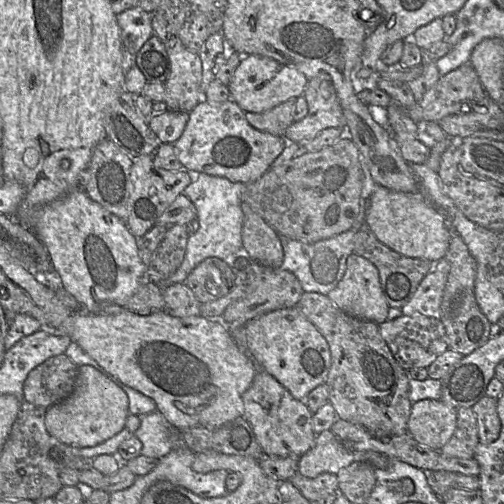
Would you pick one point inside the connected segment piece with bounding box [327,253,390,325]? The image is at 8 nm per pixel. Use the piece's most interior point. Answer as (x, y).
(359, 294)

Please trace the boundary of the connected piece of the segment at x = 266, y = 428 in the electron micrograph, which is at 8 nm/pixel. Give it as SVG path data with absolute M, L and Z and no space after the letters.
M257 366L251 386L244 392L244 416L251 424L263 452L269 457L300 458L315 444L312 412L304 401L298 400L276 378Z

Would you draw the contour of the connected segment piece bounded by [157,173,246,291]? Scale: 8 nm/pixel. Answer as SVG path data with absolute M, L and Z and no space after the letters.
M200 173L198 179L184 189L182 194L190 199L197 211L199 229L188 237L184 260L176 272L157 283L161 291L175 283L183 283L189 273L208 257L218 257L232 263L238 256L244 254L242 240L244 215L241 204L245 186L246 184L242 182L232 182L224 177Z

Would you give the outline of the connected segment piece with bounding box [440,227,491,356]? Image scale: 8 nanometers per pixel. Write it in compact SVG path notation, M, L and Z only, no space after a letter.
M451 227L450 236L449 248L444 257L449 262L450 271L442 297L440 320L445 328L449 349L467 356L491 337L491 323L481 311L475 296L476 260L462 237Z

